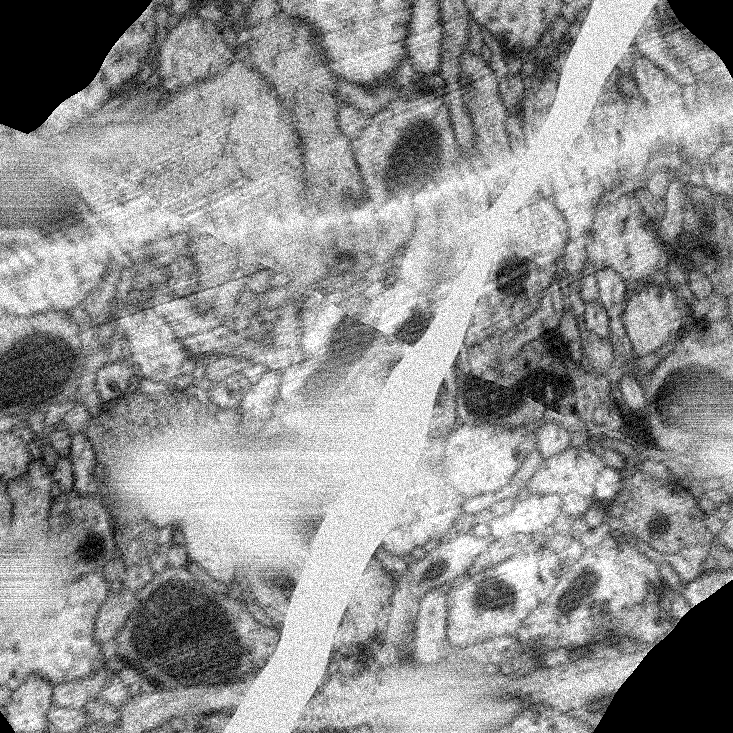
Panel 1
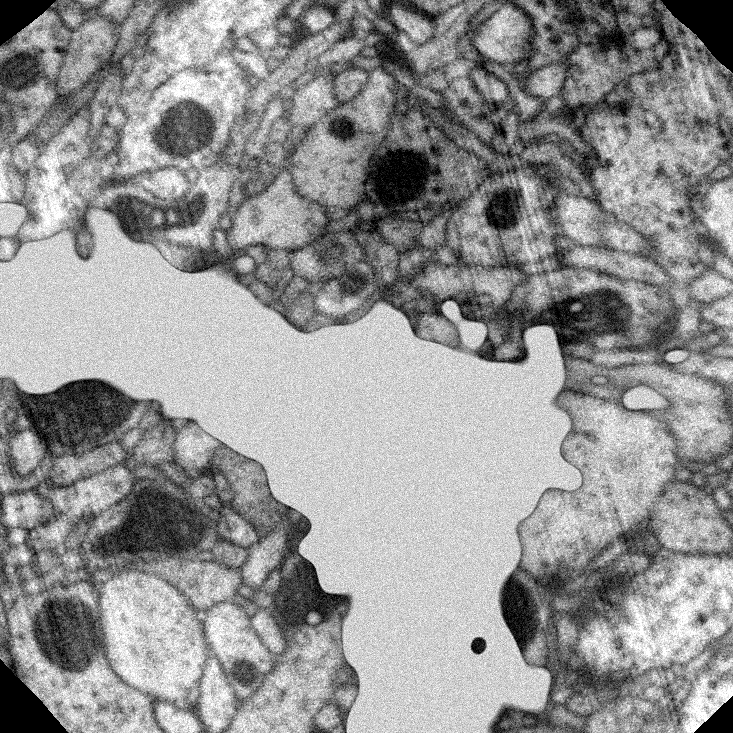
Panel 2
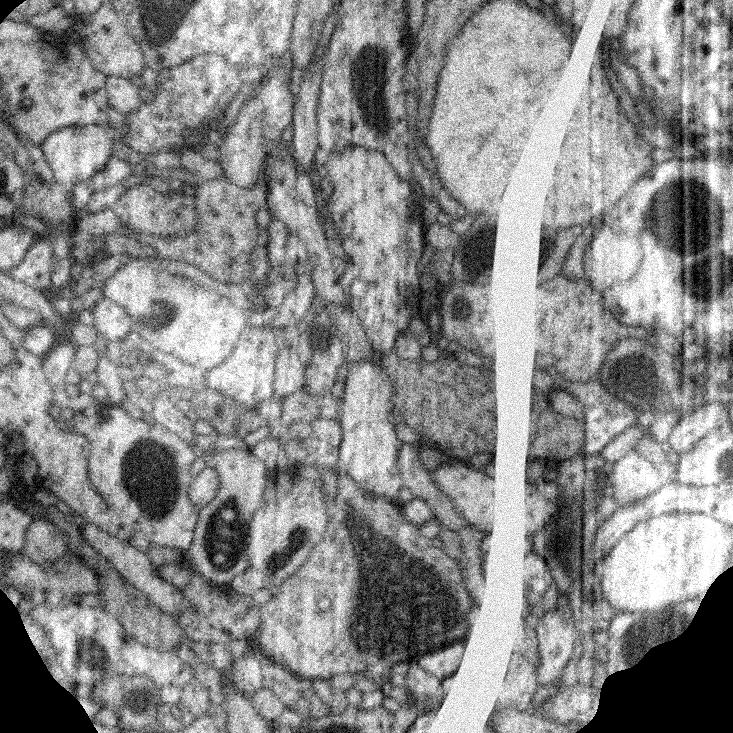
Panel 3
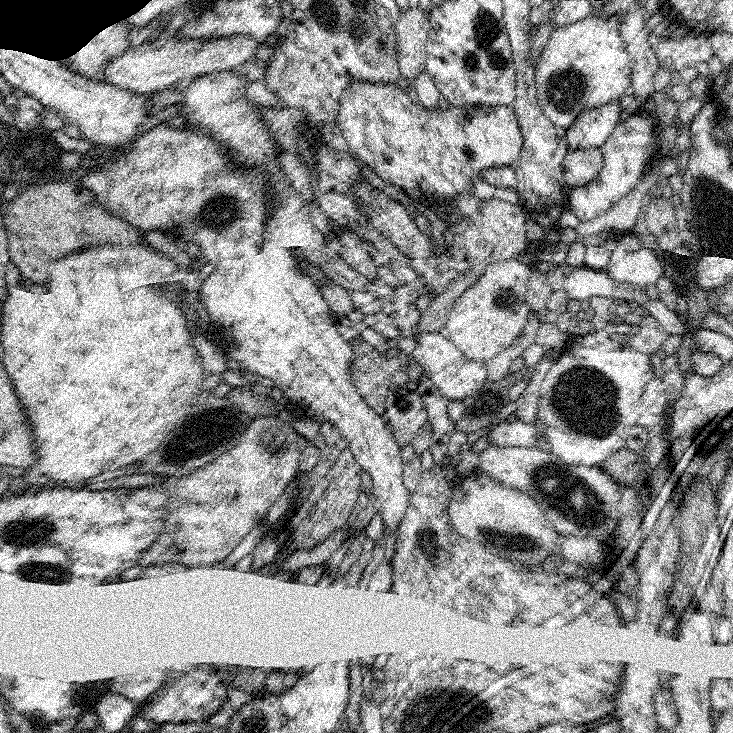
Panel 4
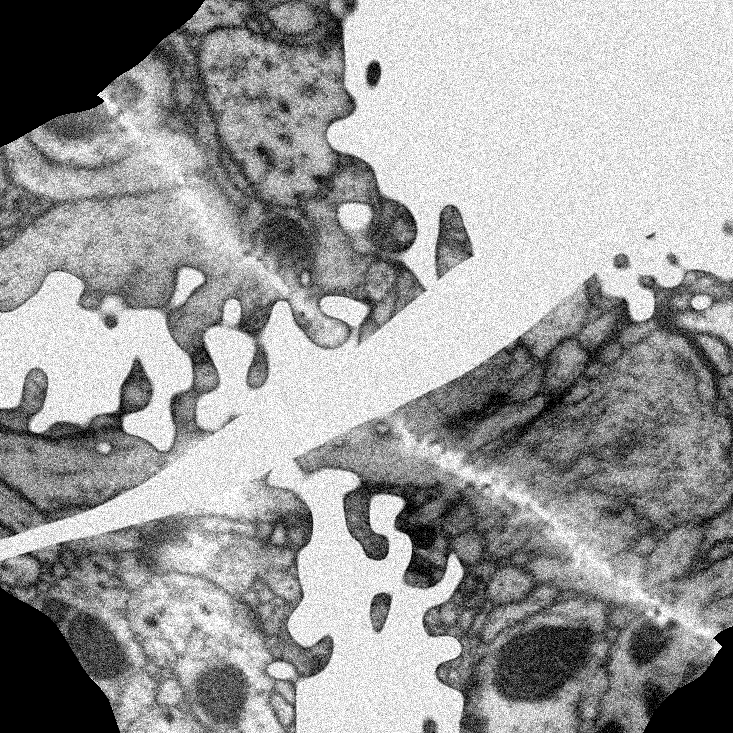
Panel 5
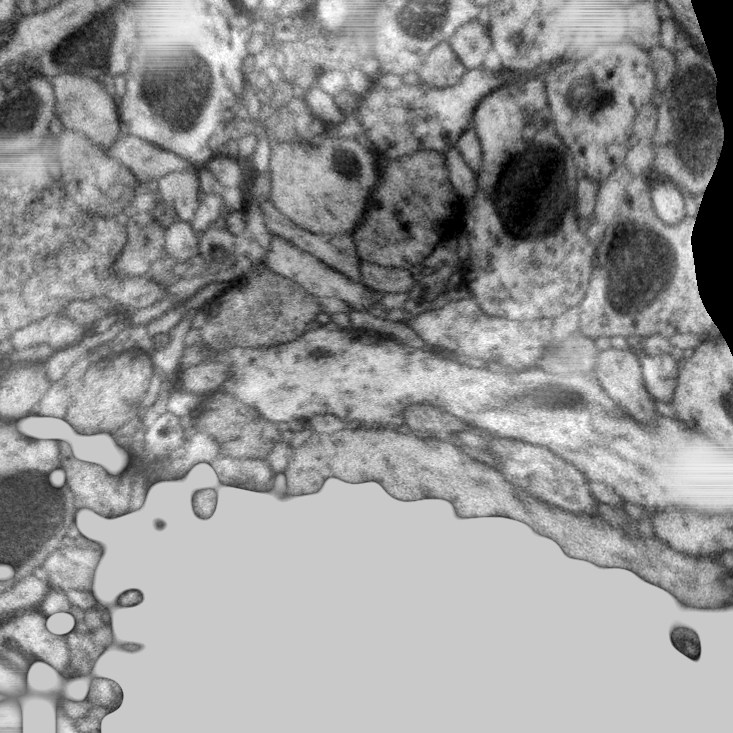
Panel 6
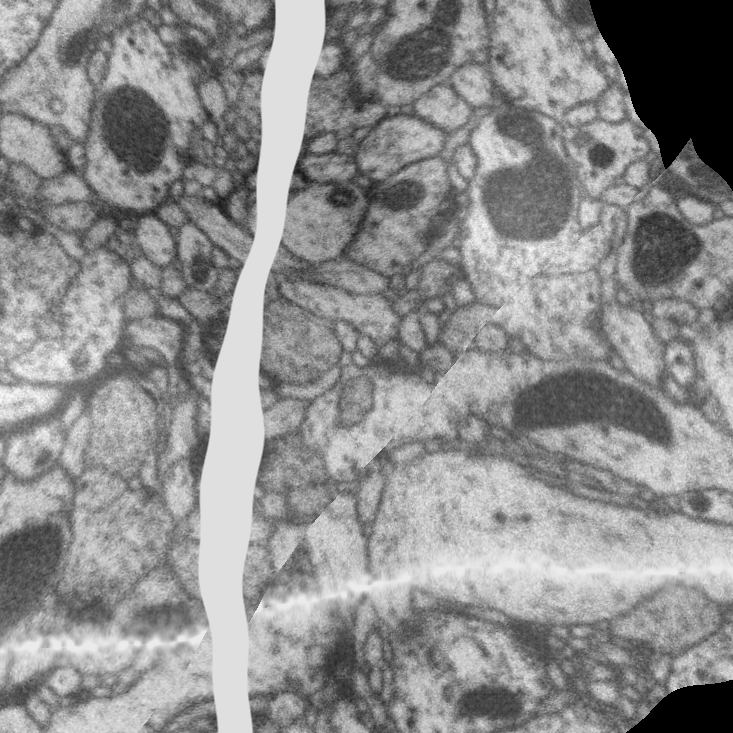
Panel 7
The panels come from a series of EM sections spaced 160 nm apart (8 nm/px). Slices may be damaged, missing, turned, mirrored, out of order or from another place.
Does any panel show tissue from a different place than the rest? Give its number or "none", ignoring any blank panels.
none

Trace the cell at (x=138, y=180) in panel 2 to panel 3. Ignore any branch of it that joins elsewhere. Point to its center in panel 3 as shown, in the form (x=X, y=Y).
(x=205, y=487)

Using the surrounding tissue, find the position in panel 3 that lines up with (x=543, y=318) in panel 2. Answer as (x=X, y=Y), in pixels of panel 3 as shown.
(x=367, y=136)

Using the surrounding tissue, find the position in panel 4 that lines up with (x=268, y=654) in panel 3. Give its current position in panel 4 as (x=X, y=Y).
(x=625, y=691)

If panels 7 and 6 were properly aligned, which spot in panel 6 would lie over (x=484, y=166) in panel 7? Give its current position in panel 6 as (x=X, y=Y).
(x=488, y=152)

